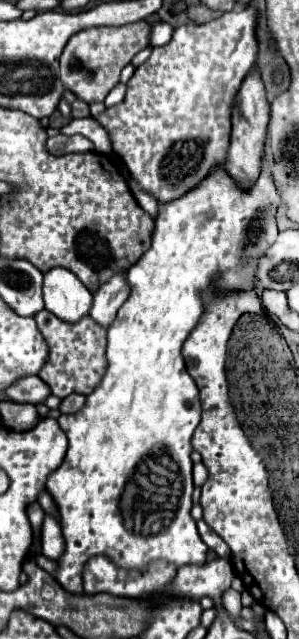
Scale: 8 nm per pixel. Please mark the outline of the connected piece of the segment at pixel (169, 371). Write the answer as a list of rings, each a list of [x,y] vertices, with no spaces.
[[[224,168],[222,170],[214,170],[206,180],[202,180],[200,186],[196,186],[192,192],[184,194],[182,198],[178,198],[174,202],[168,202],[168,204],[160,204],[158,218],[156,218],[156,228],[154,228],[154,234],[152,234],[152,246],[126,272],[126,278],[128,278],[128,282],[132,286],[132,294],[122,304],[122,308],[116,314],[116,320],[108,328],[108,346],[106,346],[106,362],[108,362],[108,366],[106,366],[106,374],[100,380],[100,384],[94,388],[94,392],[86,396],[86,404],[84,404],[82,410],[78,410],[76,414],[66,414],[66,416],[62,414],[58,418],[60,428],[68,436],[68,452],[66,452],[64,462],[48,476],[46,490],[50,492],[50,496],[54,498],[56,506],[60,508],[60,528],[62,528],[62,536],[64,536],[64,552],[62,552],[62,556],[56,562],[58,566],[56,566],[54,578],[58,580],[58,584],[64,586],[66,592],[70,592],[70,594],[84,594],[82,592],[82,568],[96,554],[106,554],[119,568],[127,570],[143,570],[152,560],[158,560],[158,558],[160,560],[168,560],[172,564],[176,564],[178,568],[186,566],[186,564],[204,564],[206,562],[208,546],[202,542],[202,538],[200,538],[200,534],[196,530],[196,520],[190,516],[192,490],[194,490],[194,484],[192,484],[192,460],[190,460],[190,454],[192,454],[190,438],[192,438],[196,426],[200,424],[202,410],[200,410],[200,398],[198,398],[196,382],[186,372],[186,366],[184,366],[180,350],[182,350],[182,344],[188,338],[190,330],[198,324],[198,320],[202,316],[204,302],[202,302],[202,298],[198,294],[204,288],[208,290],[210,284],[214,284],[214,280],[212,280],[214,274],[220,274],[220,280],[216,282],[216,286],[220,286],[222,292],[224,290],[254,290],[258,256],[264,250],[268,250],[274,244],[276,236],[278,236],[276,218],[274,218],[278,204],[280,204],[280,196],[278,196],[278,190],[276,190],[276,186],[272,182],[270,172],[262,172],[260,178],[256,180],[256,184],[250,190],[242,190],[226,174]]]

